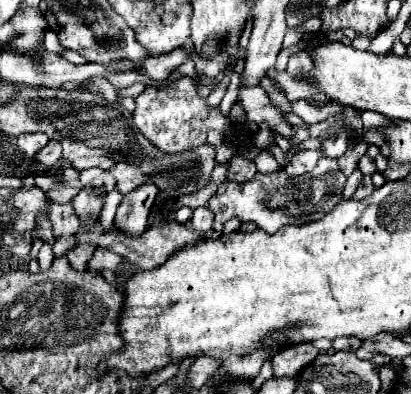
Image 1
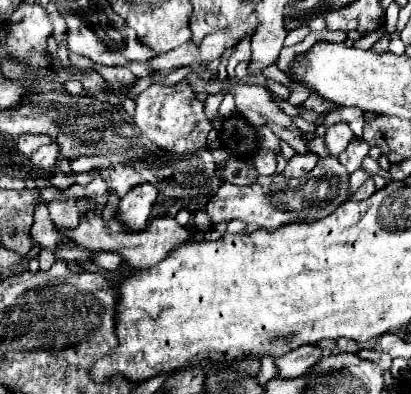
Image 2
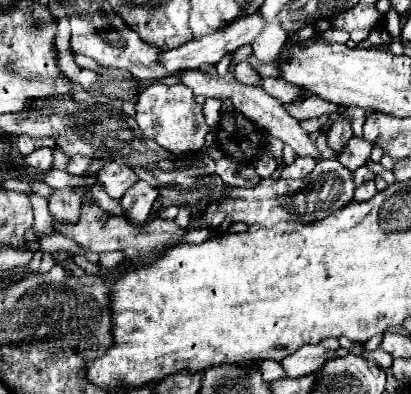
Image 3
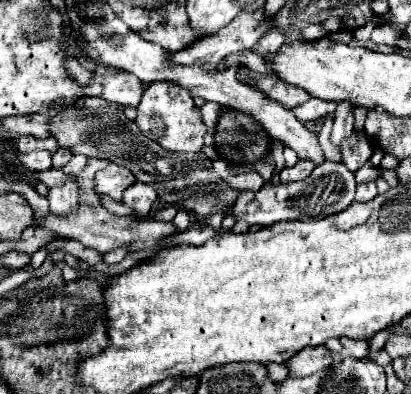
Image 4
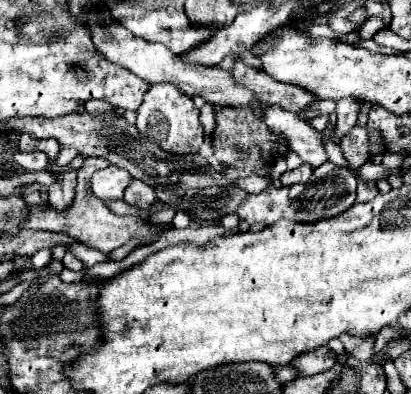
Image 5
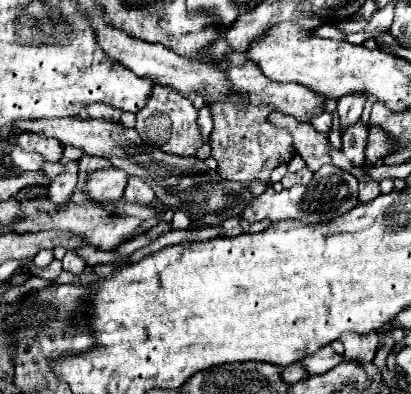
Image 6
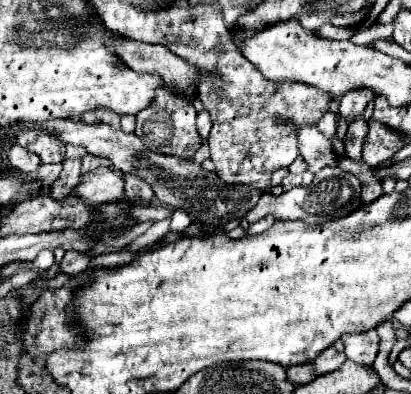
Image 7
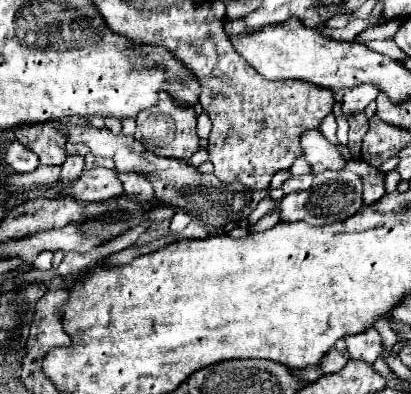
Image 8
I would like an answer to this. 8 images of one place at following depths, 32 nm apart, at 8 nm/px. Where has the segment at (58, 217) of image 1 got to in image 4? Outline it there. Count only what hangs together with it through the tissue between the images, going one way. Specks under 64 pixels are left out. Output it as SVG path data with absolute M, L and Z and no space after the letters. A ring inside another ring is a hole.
M68 174L68 180L64 186L54 186L48 190L48 202L50 212L56 216L70 216L70 212L76 210L78 188L76 188L76 176Z

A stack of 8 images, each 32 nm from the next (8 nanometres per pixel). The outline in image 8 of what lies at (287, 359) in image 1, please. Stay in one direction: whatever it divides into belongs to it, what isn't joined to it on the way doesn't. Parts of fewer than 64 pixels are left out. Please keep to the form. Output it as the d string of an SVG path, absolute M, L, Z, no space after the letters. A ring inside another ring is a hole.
M332 348L332 350L324 356L320 368L322 368L326 374L332 374L332 372L338 372L340 368L344 368L344 362L348 362L348 360L350 360L350 354L348 354L348 352L340 352L340 350Z

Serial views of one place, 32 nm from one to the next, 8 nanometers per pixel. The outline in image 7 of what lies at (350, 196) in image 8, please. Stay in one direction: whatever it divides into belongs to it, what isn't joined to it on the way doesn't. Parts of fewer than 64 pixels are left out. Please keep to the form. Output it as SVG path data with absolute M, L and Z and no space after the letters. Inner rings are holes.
M324 168L314 176L314 182L308 188L292 188L282 196L272 196L270 192L266 192L258 200L256 208L246 214L246 220L254 224L264 216L274 214L276 220L302 220L306 224L326 224L352 214L356 208L360 208L360 204L360 180L340 168Z

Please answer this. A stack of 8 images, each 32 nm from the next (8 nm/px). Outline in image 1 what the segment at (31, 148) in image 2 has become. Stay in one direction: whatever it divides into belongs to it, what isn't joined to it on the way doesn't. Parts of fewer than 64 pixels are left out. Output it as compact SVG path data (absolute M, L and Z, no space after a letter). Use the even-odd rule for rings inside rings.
M20 134L18 136L18 148L20 152L24 152L26 156L34 156L42 146L48 144L48 136L46 134Z

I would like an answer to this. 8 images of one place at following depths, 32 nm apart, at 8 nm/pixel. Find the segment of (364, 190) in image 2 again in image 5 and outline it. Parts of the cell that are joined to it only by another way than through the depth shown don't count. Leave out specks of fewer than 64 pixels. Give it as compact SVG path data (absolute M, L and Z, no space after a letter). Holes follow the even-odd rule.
M360 180L360 184L358 184L358 198L356 198L358 202L370 202L376 194L378 194L376 182L370 182L370 180Z

